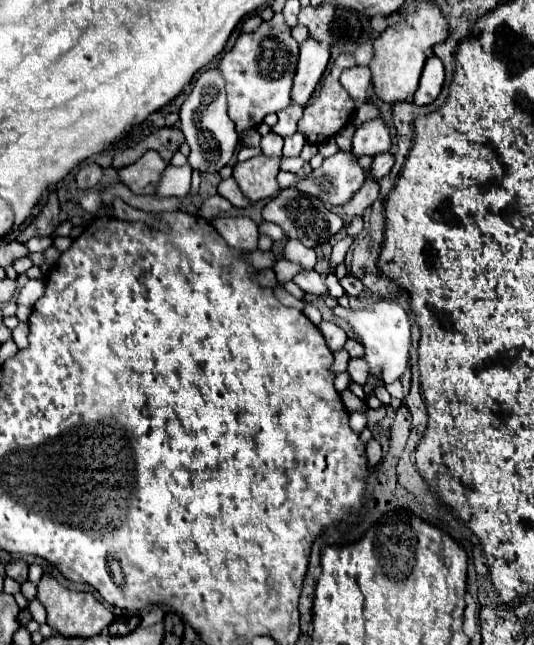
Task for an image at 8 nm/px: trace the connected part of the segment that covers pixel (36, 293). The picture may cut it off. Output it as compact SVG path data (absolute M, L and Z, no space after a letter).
M38 279L38 281L32 281L32 285L24 285L18 293L18 305L26 305L26 307L32 307L40 297L44 295L44 281Z

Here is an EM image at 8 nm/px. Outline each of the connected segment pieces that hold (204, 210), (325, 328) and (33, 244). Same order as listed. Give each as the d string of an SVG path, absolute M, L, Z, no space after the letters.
M214 195L214 197L205 200L200 209L200 216L208 220L212 219L213 215L230 211L230 209L232 209L232 203L230 203L230 201L226 201L226 199L220 197L220 195Z
M322 321L318 328L323 334L326 343L331 351L342 349L344 347L348 336L343 329L332 322Z
M32 237L28 243L26 243L26 247L30 249L30 253L34 253L34 251L46 251L48 247L52 247L52 237Z

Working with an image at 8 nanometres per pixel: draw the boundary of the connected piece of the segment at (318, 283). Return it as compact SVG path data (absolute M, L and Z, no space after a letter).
M300 271L298 275L294 275L292 279L304 293L314 293L314 295L320 295L326 291L326 285L324 285L324 279L320 273L316 271Z

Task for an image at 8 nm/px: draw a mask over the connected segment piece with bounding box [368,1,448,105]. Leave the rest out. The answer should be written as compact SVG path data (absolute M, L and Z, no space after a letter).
M426 1L420 3L420 7L404 21L382 31L382 35L374 41L374 59L368 65L372 71L372 89L376 97L390 105L412 101L418 89L418 81L426 57L430 55L432 47L444 41L446 37L448 37L448 23L442 11Z

